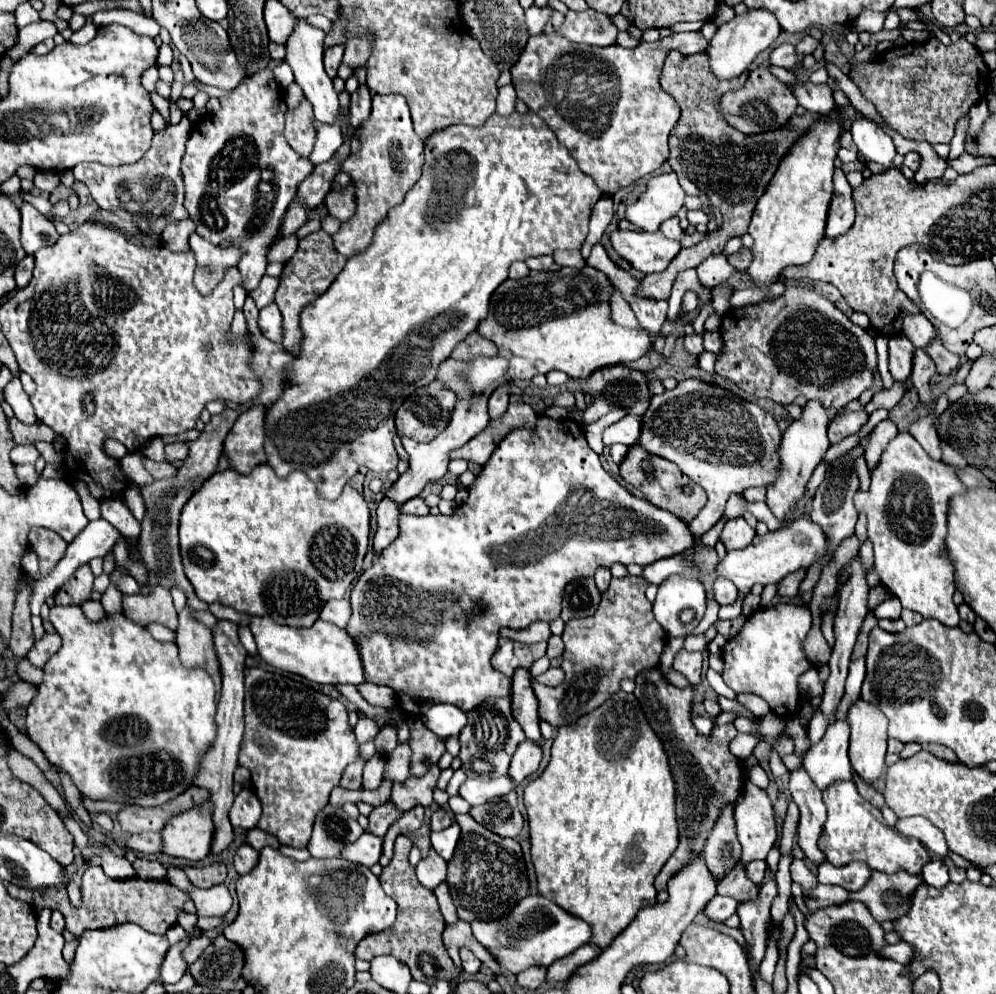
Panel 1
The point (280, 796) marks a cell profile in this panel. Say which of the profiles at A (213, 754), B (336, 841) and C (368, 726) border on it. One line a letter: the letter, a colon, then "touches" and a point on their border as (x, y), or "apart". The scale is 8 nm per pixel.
A: touches (243, 718)
B: touches (313, 825)
C: touches (355, 737)

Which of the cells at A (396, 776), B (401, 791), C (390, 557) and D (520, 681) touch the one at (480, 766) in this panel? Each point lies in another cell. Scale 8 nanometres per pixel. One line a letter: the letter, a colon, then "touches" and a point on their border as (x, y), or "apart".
A: apart
B: apart
C: touches (487, 699)
D: touches (516, 719)

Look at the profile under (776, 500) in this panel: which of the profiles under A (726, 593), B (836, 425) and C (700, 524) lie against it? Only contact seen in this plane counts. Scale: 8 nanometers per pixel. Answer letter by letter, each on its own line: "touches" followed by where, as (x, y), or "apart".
A: apart
B: touches (827, 431)
C: touches (777, 460)

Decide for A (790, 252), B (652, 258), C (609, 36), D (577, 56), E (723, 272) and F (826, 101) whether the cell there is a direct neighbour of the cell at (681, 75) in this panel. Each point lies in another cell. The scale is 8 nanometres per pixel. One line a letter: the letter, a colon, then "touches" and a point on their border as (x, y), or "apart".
A: touches (782, 159)
B: touches (667, 266)
C: apart
D: touches (672, 96)
E: touches (708, 256)
F: touches (824, 114)

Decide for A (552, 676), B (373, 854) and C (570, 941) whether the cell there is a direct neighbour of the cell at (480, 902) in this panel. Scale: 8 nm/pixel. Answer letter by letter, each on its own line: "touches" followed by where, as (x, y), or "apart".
A: apart
B: apart
C: touches (503, 916)

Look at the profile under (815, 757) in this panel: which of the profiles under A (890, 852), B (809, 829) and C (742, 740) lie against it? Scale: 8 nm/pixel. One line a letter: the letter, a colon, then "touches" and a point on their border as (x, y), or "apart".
A: touches (836, 780)
B: touches (811, 778)
C: apart

